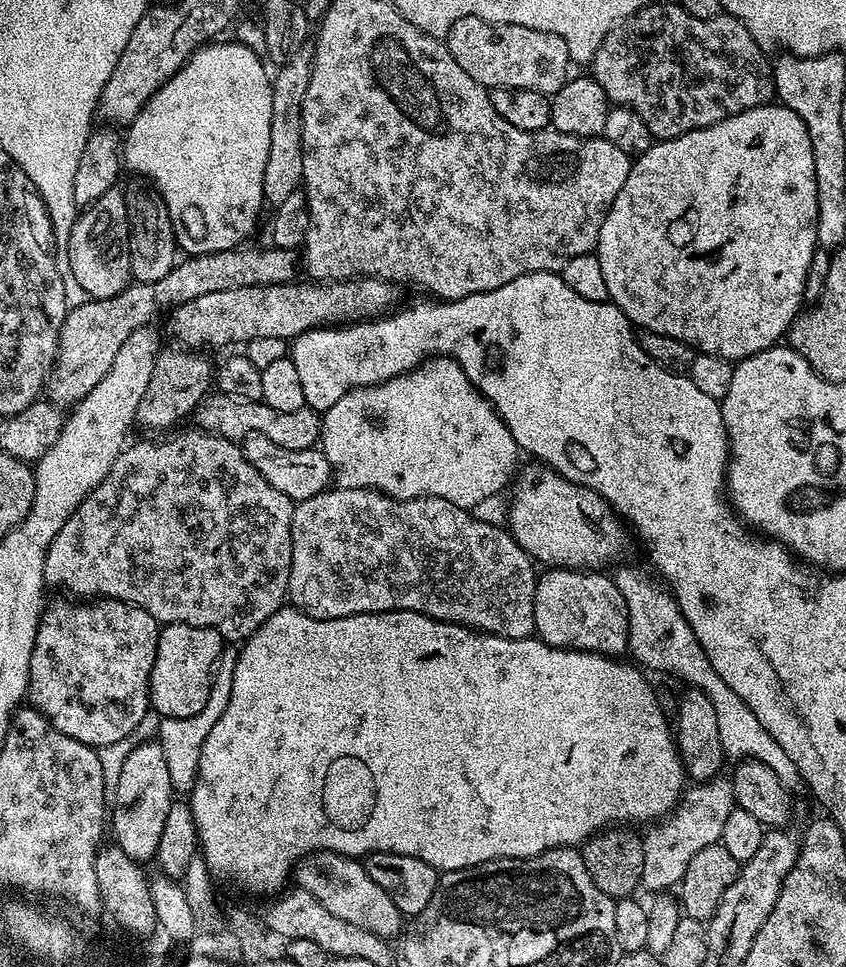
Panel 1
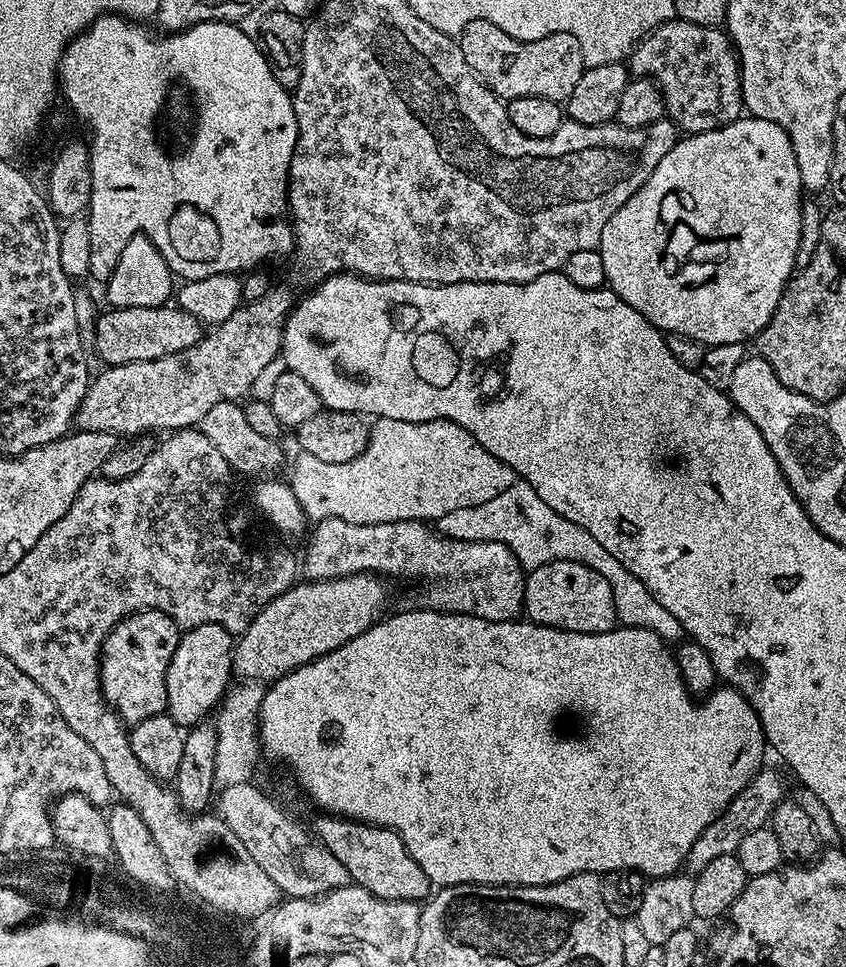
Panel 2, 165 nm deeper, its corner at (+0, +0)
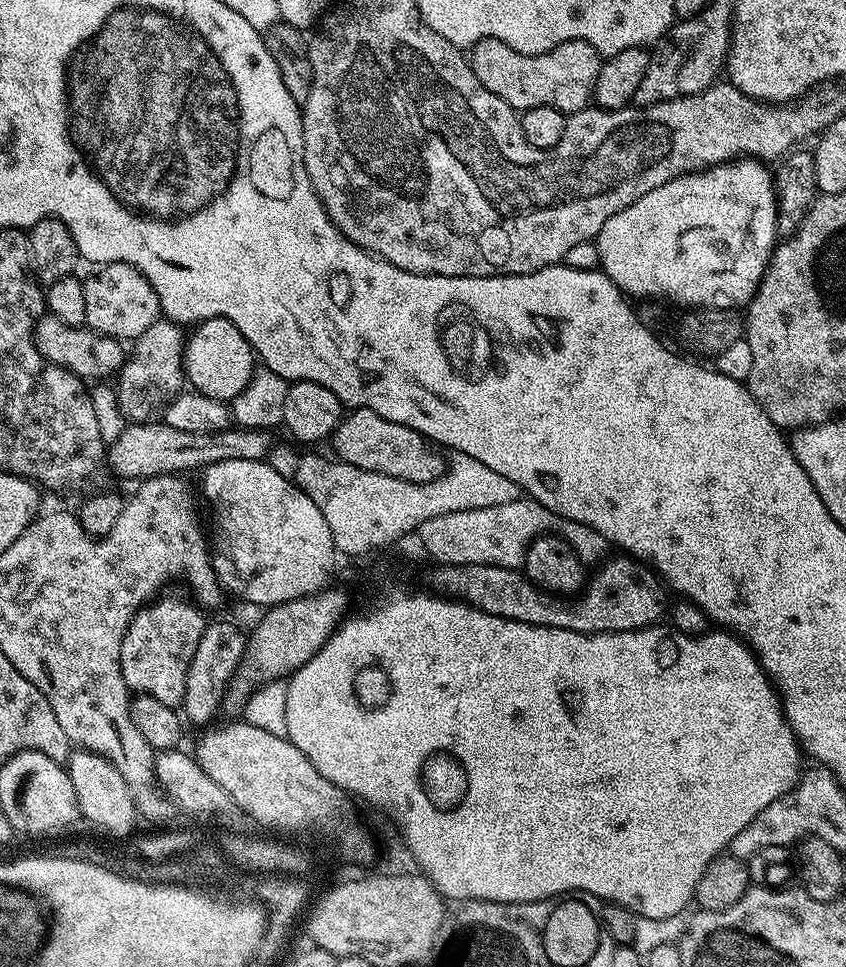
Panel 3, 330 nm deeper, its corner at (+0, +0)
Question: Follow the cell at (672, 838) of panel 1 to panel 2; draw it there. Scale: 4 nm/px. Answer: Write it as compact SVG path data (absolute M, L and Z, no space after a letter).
M761 767L751 782L732 799L728 809L714 822L710 822L710 826L702 830L698 842L690 846L690 854L686 861L687 871L695 874L703 870L708 863L714 862L714 858L733 855L738 842L742 842L742 838L746 838L750 830L758 830L771 821L772 811L780 805L785 796L783 778L772 768Z

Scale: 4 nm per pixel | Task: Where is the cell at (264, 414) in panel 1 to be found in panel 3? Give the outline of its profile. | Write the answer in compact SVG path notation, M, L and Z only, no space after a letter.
M369 408L351 409L332 432L331 444L336 451L333 452L335 459L345 464L415 484L434 482L446 467L445 457L439 456L441 453L425 440L422 433L410 430L410 426L390 422Z

